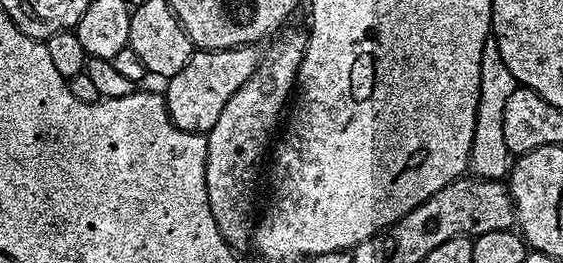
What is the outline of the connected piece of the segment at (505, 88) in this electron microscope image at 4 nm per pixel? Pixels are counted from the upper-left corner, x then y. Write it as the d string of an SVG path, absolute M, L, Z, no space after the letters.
M496 47L483 49L480 55L480 87L478 88L478 106L476 107L476 127L472 135L469 172L475 178L484 181L502 181L510 172L512 154L508 143L504 143L504 103L508 95L516 88L512 71Z

